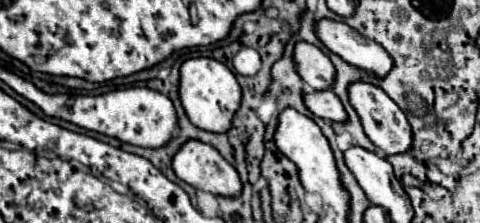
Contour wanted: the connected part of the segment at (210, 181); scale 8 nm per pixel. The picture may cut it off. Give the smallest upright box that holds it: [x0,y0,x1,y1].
[172,140,240,196]

